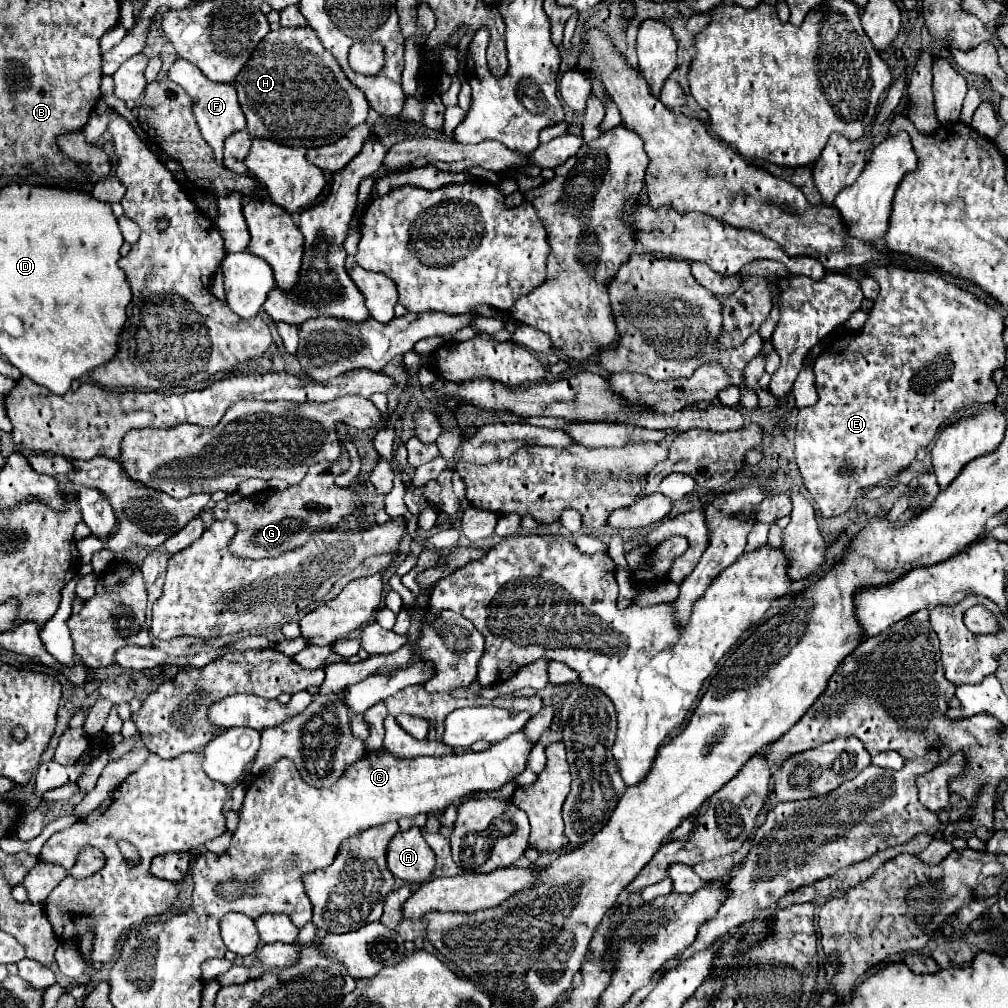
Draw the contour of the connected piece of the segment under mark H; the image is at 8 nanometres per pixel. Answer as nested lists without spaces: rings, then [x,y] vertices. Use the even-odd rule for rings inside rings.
[[[276,28],[272,30],[260,46],[254,50],[250,60],[244,64],[234,80],[242,112],[248,122],[248,132],[252,138],[266,138],[280,142],[284,146],[324,146],[346,136],[348,130],[362,124],[368,116],[368,100],[360,88],[356,88],[336,64],[334,56],[322,48],[316,40],[316,32],[308,28]]]

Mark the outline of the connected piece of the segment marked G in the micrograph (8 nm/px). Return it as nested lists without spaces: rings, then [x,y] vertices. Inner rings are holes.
[[[318,462],[308,470],[300,484],[290,486],[284,492],[268,490],[236,504],[218,502],[214,506],[216,520],[232,520],[238,526],[236,540],[232,540],[232,552],[254,560],[280,556],[304,544],[304,540],[308,540],[312,532],[318,532],[318,528],[334,528],[334,524],[338,524],[346,514],[354,514],[358,510],[354,506],[354,498],[362,496],[366,490],[358,484],[338,488],[334,484],[338,474],[342,474],[338,462]]]

